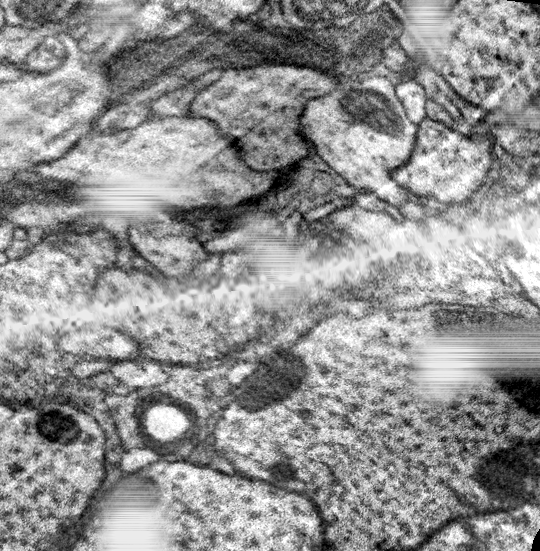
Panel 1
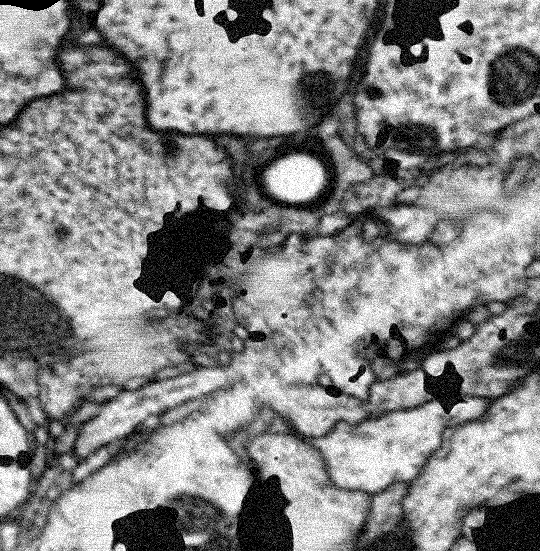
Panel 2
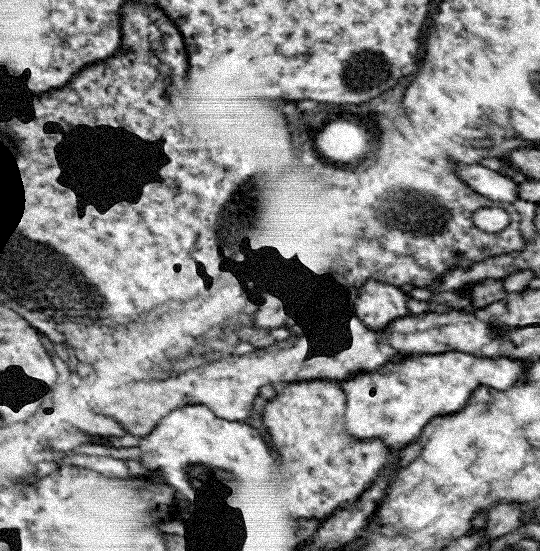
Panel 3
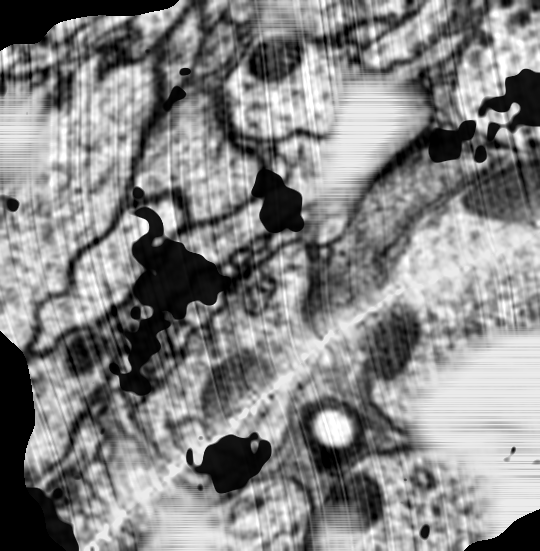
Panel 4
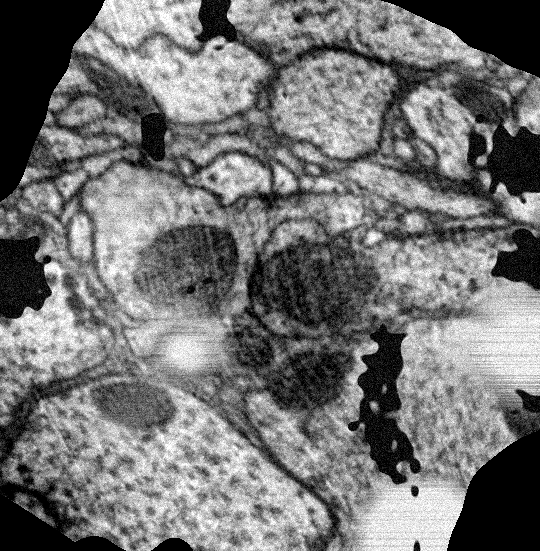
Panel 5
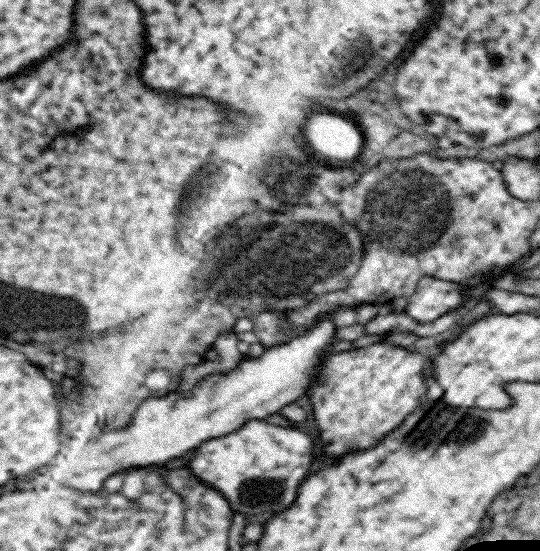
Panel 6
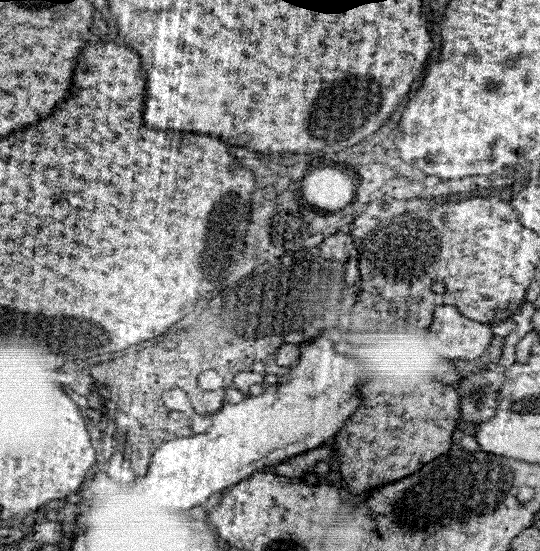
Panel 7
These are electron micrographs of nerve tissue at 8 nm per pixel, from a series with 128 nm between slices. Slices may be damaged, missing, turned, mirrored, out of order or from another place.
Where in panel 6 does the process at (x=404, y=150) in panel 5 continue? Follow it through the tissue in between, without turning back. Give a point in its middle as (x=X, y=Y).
(x=293, y=413)

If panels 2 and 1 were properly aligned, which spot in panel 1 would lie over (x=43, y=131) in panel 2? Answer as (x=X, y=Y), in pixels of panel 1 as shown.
(x=416, y=508)

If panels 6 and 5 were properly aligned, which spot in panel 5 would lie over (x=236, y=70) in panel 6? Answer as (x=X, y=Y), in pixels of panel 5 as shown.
(x=243, y=470)

